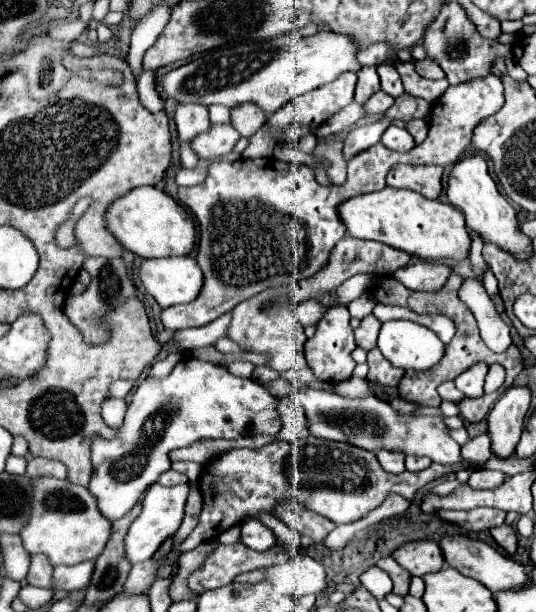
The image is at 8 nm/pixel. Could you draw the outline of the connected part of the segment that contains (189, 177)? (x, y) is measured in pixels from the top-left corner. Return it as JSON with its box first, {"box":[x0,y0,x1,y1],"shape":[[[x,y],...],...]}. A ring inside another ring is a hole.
{"box":[177,160,209,186],"shape":[[[200,160],[197,170],[185,170],[185,168],[181,168],[177,172],[177,184],[179,186],[193,186],[193,184],[199,184],[201,182],[201,177],[203,182],[209,165],[205,160]]]}

